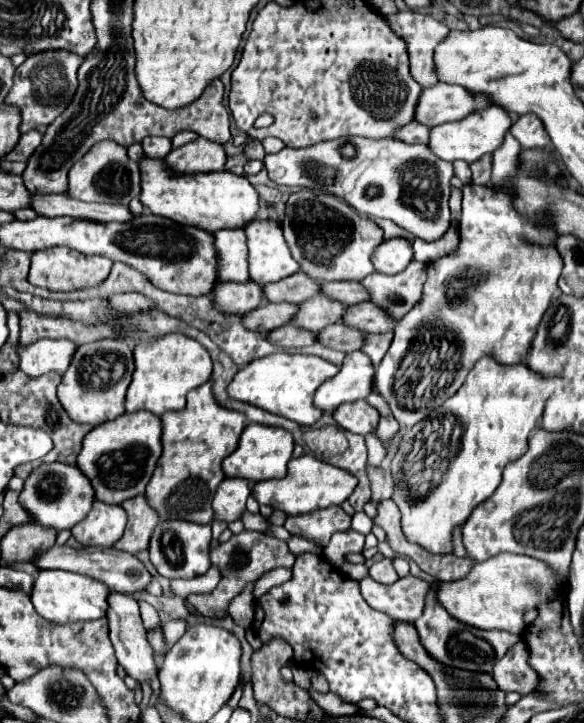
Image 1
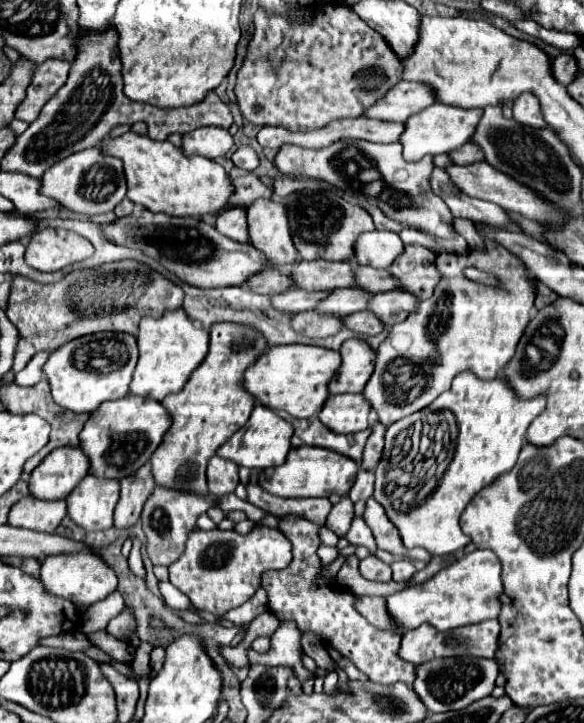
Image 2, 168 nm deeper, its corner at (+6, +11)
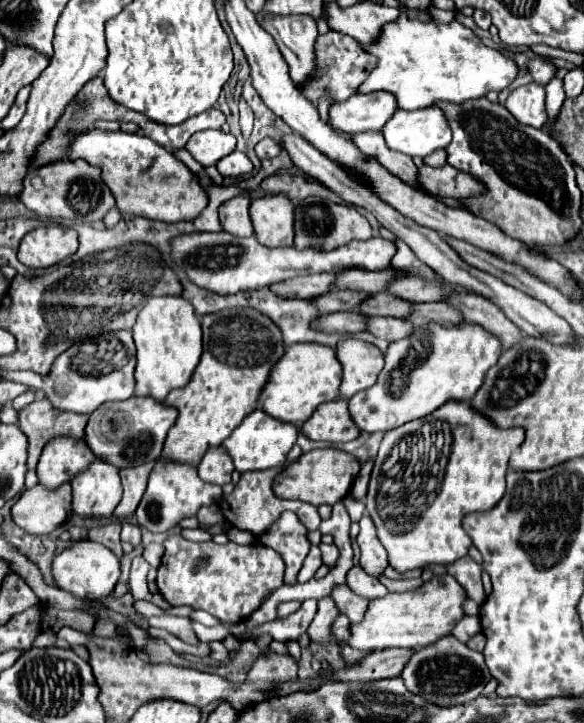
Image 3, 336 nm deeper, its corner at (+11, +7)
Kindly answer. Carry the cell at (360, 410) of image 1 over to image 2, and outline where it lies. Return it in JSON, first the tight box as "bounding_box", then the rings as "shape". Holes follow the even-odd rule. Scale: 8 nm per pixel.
{"bounding_box":[319,393,371,433],"shape":[[[361,393],[329,395],[319,419],[335,433],[357,433],[371,425],[371,405]]]}

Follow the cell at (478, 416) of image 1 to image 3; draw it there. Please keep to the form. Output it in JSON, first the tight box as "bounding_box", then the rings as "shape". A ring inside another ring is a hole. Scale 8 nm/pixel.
{"bounding_box":[366,401,524,575],"shape":[[[448,401],[436,413],[384,433],[368,485],[366,511],[376,525],[380,543],[388,551],[390,567],[402,575],[428,565],[450,565],[468,555],[472,541],[462,527],[462,519],[468,513],[490,511],[502,499],[508,459],[522,441],[524,429],[496,429],[468,403],[456,405],[456,401]]]}

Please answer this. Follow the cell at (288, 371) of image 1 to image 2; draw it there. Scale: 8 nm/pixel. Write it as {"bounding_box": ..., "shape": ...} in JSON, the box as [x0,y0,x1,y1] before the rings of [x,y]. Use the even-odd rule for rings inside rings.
{"bounding_box":[243,345,341,417],"shape":[[[275,345],[269,347],[255,363],[245,369],[243,387],[259,399],[263,405],[283,409],[291,417],[313,417],[319,415],[327,399],[327,383],[341,365],[339,351],[331,351],[315,345]]]}

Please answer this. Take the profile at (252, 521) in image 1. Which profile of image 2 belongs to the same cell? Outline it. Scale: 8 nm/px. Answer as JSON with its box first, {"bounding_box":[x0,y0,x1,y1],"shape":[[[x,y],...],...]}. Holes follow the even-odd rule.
{"bounding_box":[151,325,267,495],"shape":[[[213,325],[209,335],[209,353],[203,363],[191,373],[179,393],[161,401],[171,415],[171,427],[151,457],[151,473],[157,487],[205,495],[205,469],[209,459],[219,445],[245,425],[253,411],[255,397],[251,397],[239,383],[243,379],[243,369],[267,351],[265,339],[261,333],[245,329],[245,325]]]}

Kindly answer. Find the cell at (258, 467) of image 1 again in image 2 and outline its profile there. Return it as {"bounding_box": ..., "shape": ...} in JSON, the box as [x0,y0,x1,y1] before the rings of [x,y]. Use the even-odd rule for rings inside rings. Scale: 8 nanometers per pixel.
{"bounding_box":[217,405,293,469],"shape":[[[255,405],[249,421],[229,441],[225,441],[217,449],[217,455],[223,459],[229,459],[241,467],[247,467],[247,469],[277,467],[285,461],[285,455],[291,449],[291,435],[293,435],[291,423],[287,423],[285,419],[275,415],[269,407]]]}

